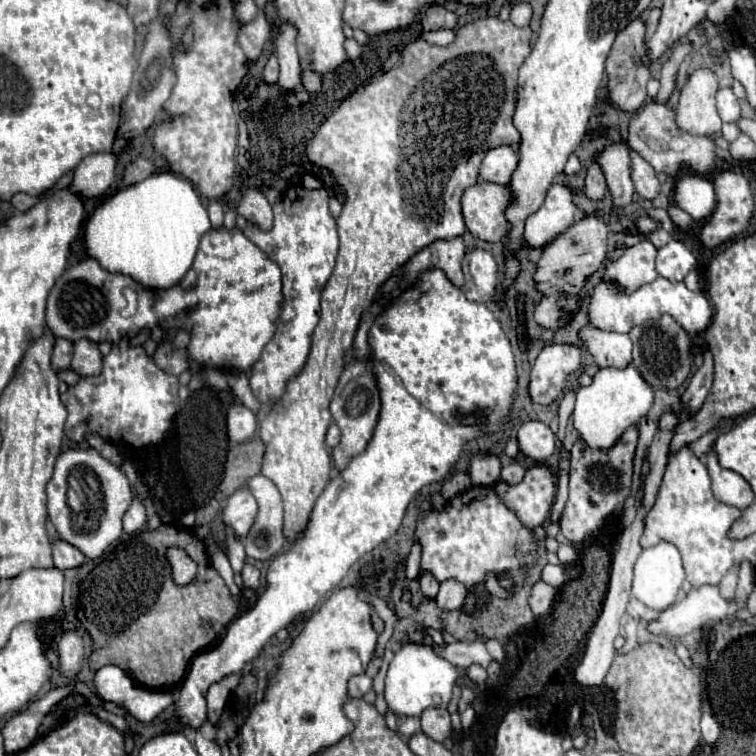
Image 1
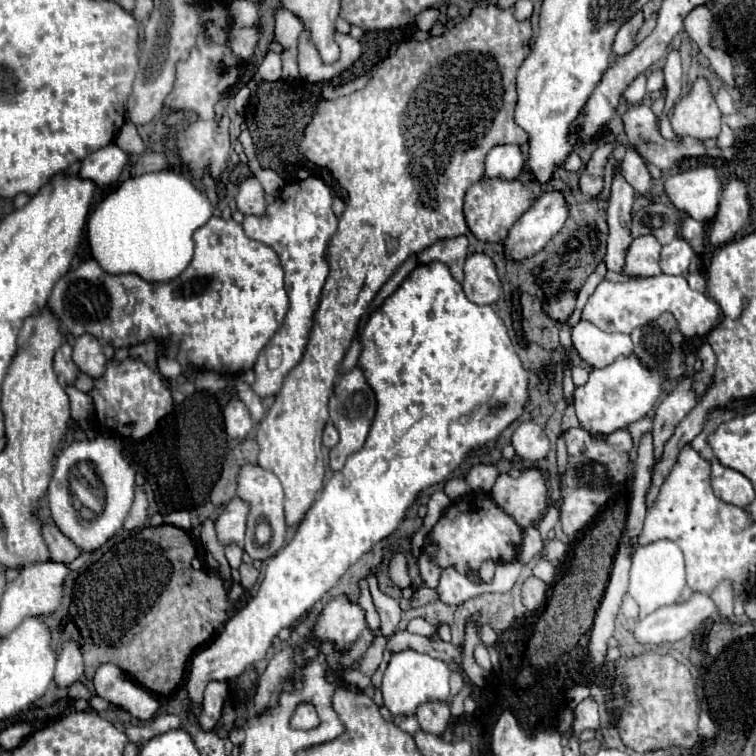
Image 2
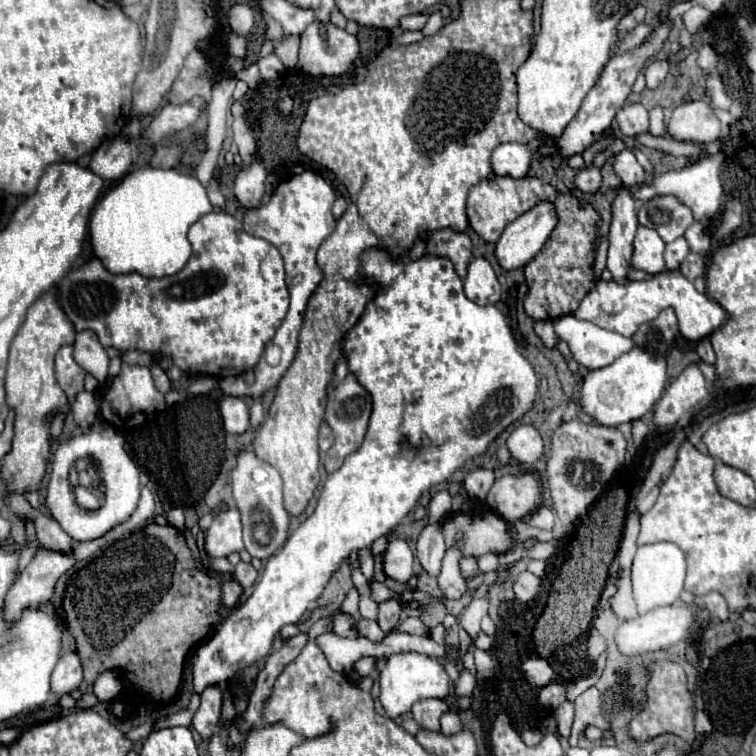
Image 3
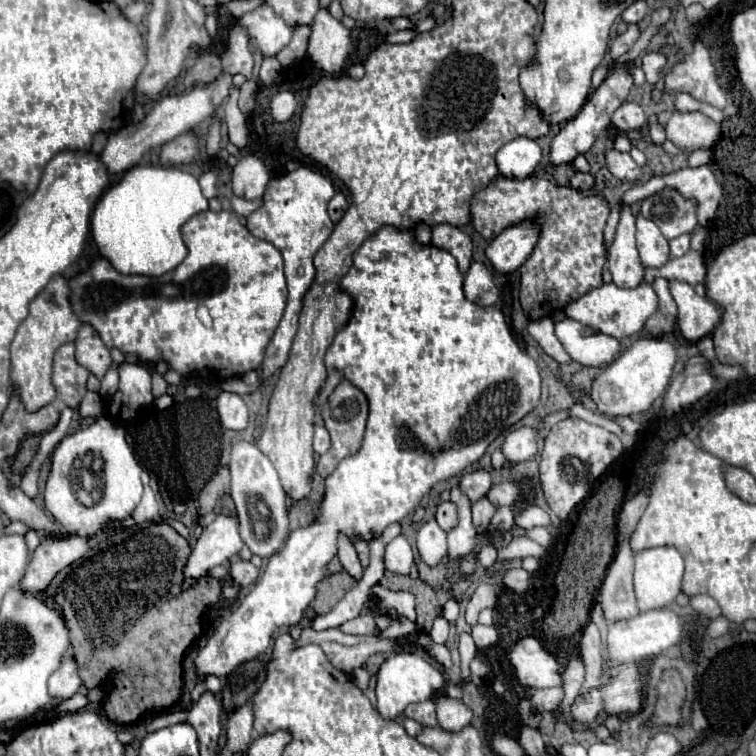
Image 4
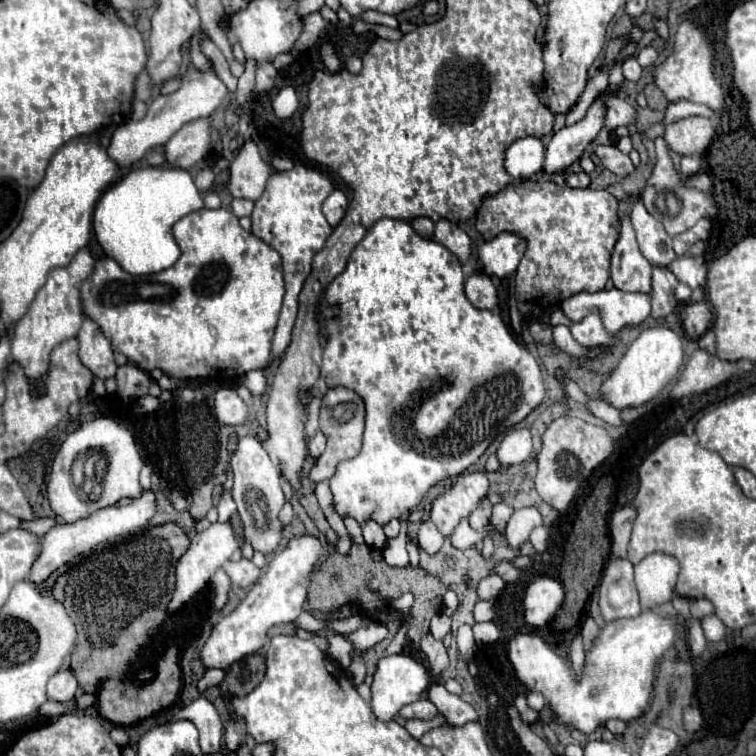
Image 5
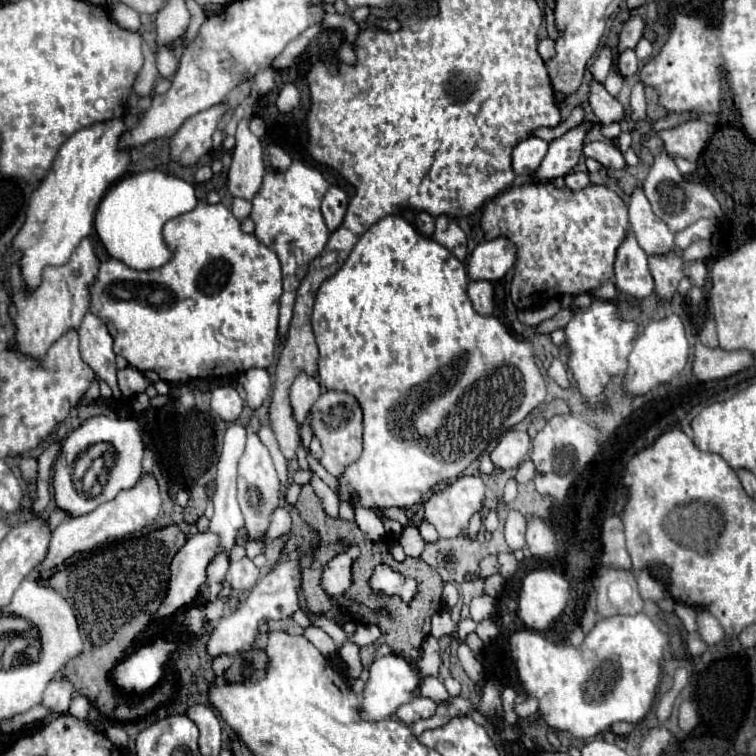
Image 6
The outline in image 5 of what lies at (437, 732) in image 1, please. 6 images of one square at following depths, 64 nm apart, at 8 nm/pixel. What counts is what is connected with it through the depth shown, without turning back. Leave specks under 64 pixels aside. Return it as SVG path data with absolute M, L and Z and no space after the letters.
M422 698L422 700L414 702L414 704L408 704L408 706L404 706L404 708L400 710L400 716L406 718L406 720L408 720L408 718L432 720L436 714L438 714L438 710L436 710L436 706L434 706L428 698Z

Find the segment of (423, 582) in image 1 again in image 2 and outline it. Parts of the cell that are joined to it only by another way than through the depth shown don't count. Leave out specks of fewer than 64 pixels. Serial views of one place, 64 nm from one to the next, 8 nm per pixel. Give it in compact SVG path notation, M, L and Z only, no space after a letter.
M422 552L422 556L420 556L418 568L420 568L420 576L422 576L424 586L426 586L426 588L436 590L438 580L440 580L440 570L438 570L438 566L436 566L436 564L432 564L432 562L428 560L428 556L426 556L424 552Z

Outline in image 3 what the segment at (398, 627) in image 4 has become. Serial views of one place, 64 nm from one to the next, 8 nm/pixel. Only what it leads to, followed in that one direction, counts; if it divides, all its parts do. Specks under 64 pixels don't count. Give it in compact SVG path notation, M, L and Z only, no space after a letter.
M406 618L406 620L402 620L398 630L408 632L408 634L420 634L420 636L426 636L430 632L430 628L420 618Z

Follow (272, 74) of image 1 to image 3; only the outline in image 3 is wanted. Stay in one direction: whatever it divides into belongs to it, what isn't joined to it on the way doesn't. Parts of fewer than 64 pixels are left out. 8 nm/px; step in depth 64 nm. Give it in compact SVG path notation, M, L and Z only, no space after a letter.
M276 54L260 58L258 60L258 68L260 68L260 76L264 80L276 80L284 72L284 64L280 62L280 58Z

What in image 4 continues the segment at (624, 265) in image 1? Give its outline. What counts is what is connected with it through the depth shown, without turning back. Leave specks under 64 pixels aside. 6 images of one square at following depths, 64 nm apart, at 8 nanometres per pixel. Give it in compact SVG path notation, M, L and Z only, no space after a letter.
M636 216L636 246L642 266L662 268L668 262L668 240L652 220Z

